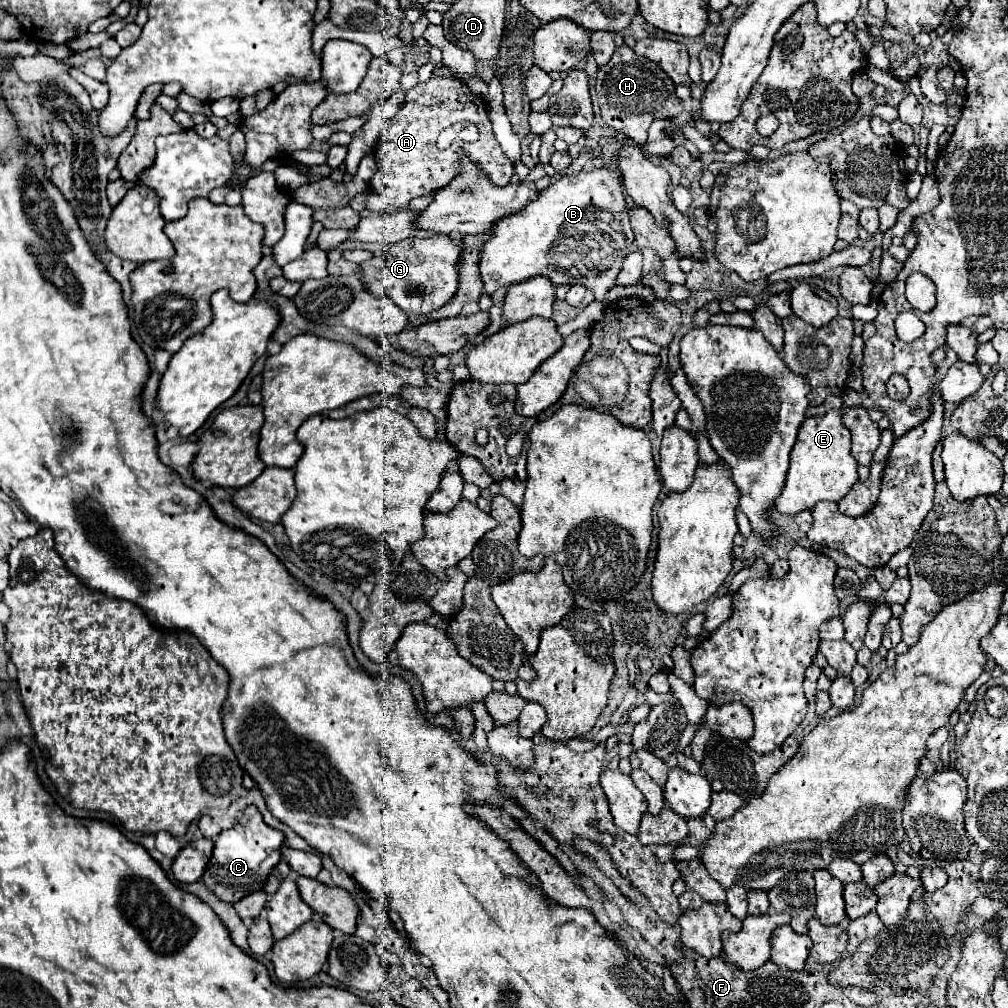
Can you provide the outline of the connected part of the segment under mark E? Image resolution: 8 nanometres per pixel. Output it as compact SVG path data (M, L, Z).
M829 411L823 417L805 419L799 427L791 465L787 471L783 493L773 501L773 511L799 513L811 509L817 501L843 499L857 481L857 461L851 455L851 433L841 421L841 411Z

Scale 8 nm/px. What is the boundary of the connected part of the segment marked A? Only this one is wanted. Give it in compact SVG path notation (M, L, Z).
M429 79L427 83L415 85L407 91L395 117L387 121L387 131L377 141L377 173L373 175L371 189L375 193L383 193L395 207L403 209L411 199L429 197L437 189L449 185L459 171L459 161L455 149L437 149L437 137L453 121L471 121L479 127L479 139L469 143L465 149L483 153L483 167L495 185L509 185L513 177L513 163L503 155L499 143L495 141L483 99L471 93L471 89L459 79Z

